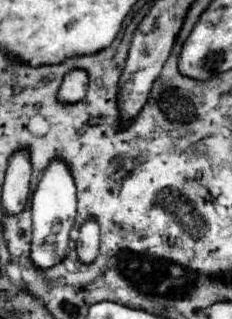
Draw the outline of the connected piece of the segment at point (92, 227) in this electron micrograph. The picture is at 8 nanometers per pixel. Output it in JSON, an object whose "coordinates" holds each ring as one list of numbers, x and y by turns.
{"coordinates":[[91,219,79,229,79,239,77,239,77,255,81,263,93,263,99,255,99,225]]}

